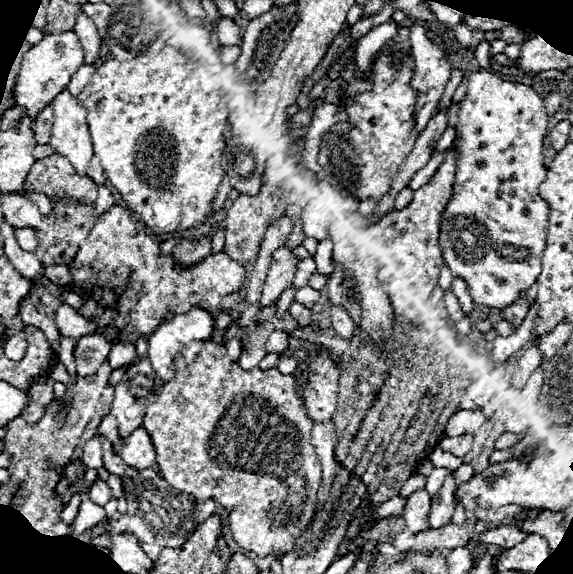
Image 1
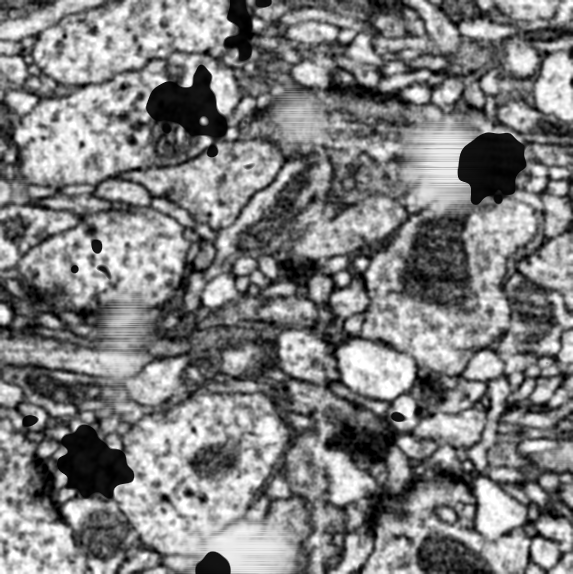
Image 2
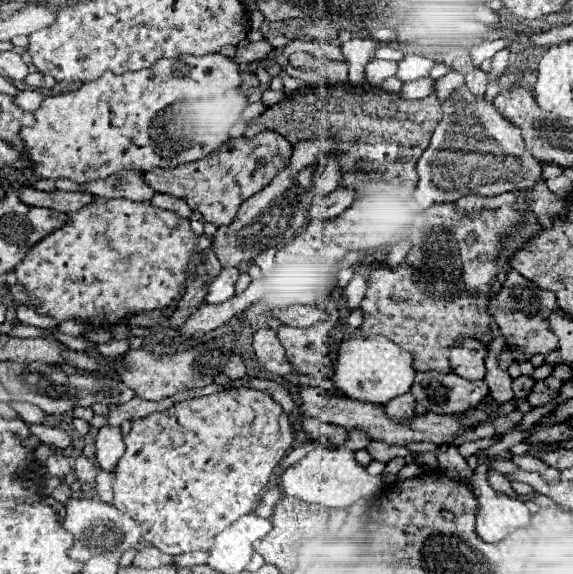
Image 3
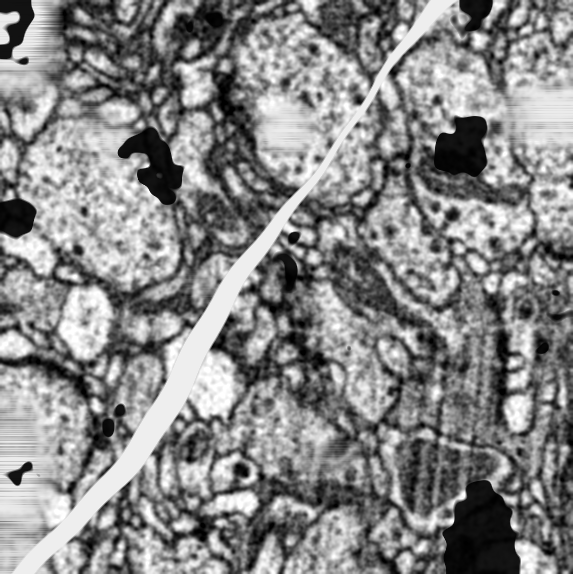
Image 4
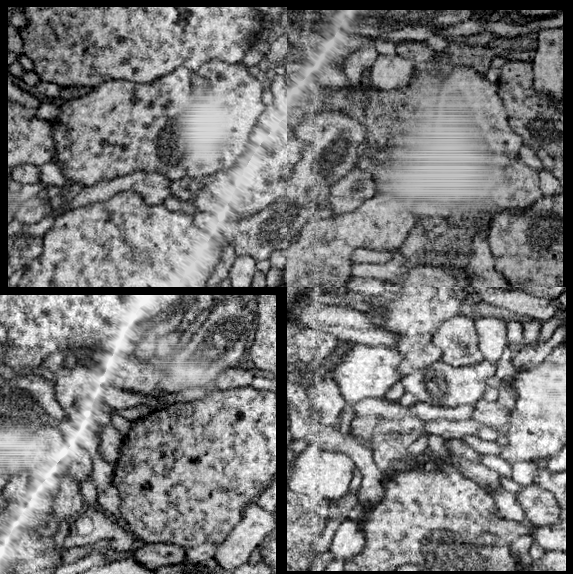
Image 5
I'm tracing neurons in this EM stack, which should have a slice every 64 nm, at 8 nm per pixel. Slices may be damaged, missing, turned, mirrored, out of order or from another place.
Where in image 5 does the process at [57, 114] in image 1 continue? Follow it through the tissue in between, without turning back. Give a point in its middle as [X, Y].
[257, 523]

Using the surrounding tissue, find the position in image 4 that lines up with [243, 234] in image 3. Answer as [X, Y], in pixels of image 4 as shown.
[346, 248]

